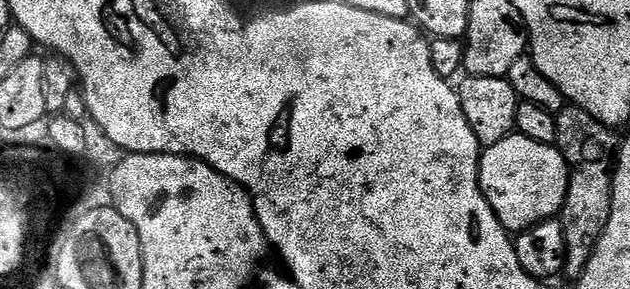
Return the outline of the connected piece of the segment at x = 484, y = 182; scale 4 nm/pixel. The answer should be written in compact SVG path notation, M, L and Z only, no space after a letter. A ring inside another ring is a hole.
M518 133L506 135L492 147L483 147L479 156L479 184L493 213L509 233L527 231L546 219L556 218L567 196L569 172L558 146L529 141Z

